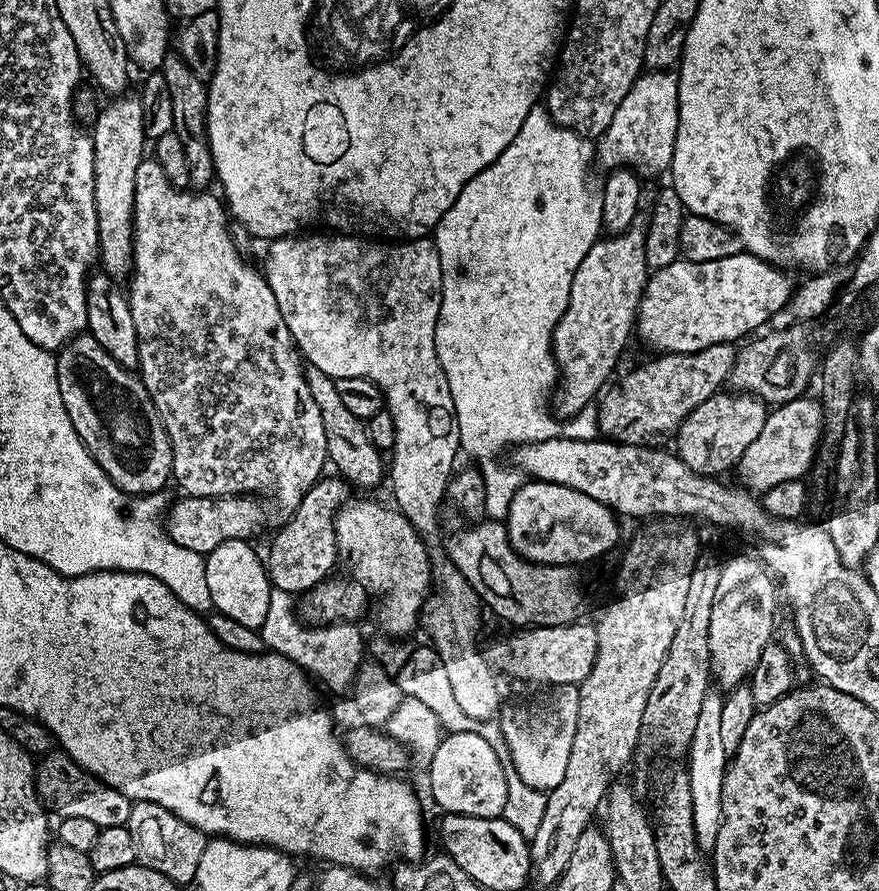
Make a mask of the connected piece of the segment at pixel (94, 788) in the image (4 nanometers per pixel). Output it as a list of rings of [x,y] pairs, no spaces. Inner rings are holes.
[[[53,750],[36,765],[36,792],[49,813],[60,818],[87,818],[99,828],[125,826],[134,801],[126,798],[114,786],[102,782],[82,766],[78,766],[63,750]]]

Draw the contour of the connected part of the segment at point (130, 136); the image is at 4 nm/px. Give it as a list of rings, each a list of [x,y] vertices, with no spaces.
[[[123,93],[111,99],[96,118],[90,130],[94,150],[94,198],[98,214],[98,262],[103,273],[115,280],[129,277],[133,260],[133,204],[138,166],[145,157],[145,122],[139,95]]]

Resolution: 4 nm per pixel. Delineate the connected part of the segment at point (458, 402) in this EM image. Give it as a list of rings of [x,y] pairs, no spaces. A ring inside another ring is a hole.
[[[537,106],[526,114],[526,122],[522,122],[522,130],[514,134],[514,142],[498,154],[498,158],[486,170],[474,174],[466,186],[462,186],[462,194],[454,198],[454,206],[446,210],[443,218],[436,223],[434,239],[438,258],[442,262],[442,306],[440,317],[434,330],[434,346],[438,354],[438,362],[446,374],[446,382],[450,382],[450,398],[454,398],[454,410],[458,418],[458,430],[460,431],[460,446],[465,453],[476,456],[475,463],[484,475],[486,486],[486,510],[485,517],[492,522],[500,522],[507,517],[508,507],[512,501],[512,495],[520,489],[522,476],[515,467],[507,463],[496,464],[496,452],[503,448],[511,449],[521,444],[533,444],[539,440],[549,440],[561,435],[571,440],[595,440],[598,436],[596,427],[596,408],[589,406],[581,410],[577,416],[565,419],[564,428],[560,428],[561,421],[550,411],[550,401],[554,396],[554,389],[558,383],[558,369],[556,360],[552,357],[552,332],[558,326],[566,306],[570,302],[570,282],[574,282],[574,270],[578,270],[578,262],[586,258],[590,246],[601,239],[604,223],[602,222],[602,198],[600,188],[592,181],[592,160],[594,164],[594,144],[589,137],[579,136],[568,128],[558,126],[552,121],[547,107]]]

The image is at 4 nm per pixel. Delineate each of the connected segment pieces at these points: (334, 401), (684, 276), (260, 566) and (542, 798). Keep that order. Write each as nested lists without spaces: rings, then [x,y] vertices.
[[[311,366],[305,367],[304,377],[310,394],[314,394],[314,403],[322,413],[322,427],[326,430],[326,450],[331,467],[336,467],[335,471],[353,489],[378,487],[380,479],[383,476],[385,479],[386,476],[386,460],[380,449],[374,446],[374,442],[370,442],[365,421],[350,414],[350,409],[342,402],[342,397],[336,389],[336,381],[332,377]]]
[[[746,251],[730,258],[718,258],[714,262],[690,262],[683,258],[675,260],[670,266],[657,268],[649,275],[648,285],[640,299],[640,308],[636,312],[635,335],[641,336],[650,347],[657,348],[655,351],[660,354],[697,352],[715,344],[743,341],[749,334],[763,329],[763,324],[771,316],[785,311],[794,291],[794,280],[788,276],[791,275],[787,271],[775,268],[773,264]]]
[[[217,550],[206,556],[206,584],[213,609],[244,628],[258,630],[268,614],[270,600],[274,596],[265,565],[252,552],[228,551],[232,550]]]
[[[428,644],[411,651],[410,659],[402,669],[395,675],[395,682],[399,686],[403,697],[412,697],[421,701],[429,707],[440,722],[441,729],[447,733],[466,733],[474,732],[484,740],[484,744],[490,746],[492,753],[497,754],[500,762],[501,775],[507,785],[507,802],[501,808],[501,817],[510,822],[512,826],[525,840],[531,842],[534,835],[538,834],[539,824],[546,812],[547,793],[534,787],[526,785],[521,776],[515,770],[513,758],[508,748],[506,738],[497,721],[480,722],[466,715],[456,698],[452,695],[452,687],[448,681],[446,669],[438,661],[437,652]]]

